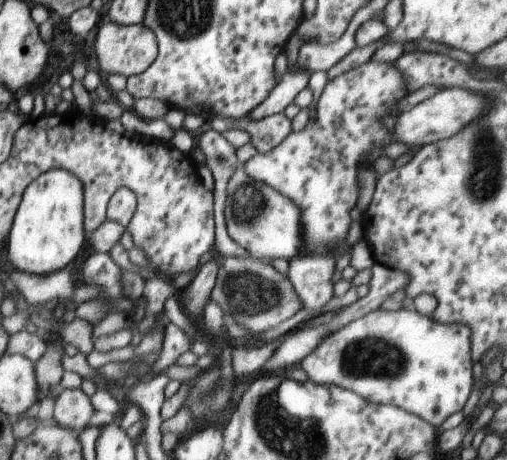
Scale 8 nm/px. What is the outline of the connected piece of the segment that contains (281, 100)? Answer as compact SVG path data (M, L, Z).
M294 70L294 72L286 71L282 75L282 80L266 96L266 100L262 100L250 112L250 120L262 120L262 118L266 118L267 116L282 113L284 108L294 100L294 96L307 86L308 77L309 75L304 70Z

